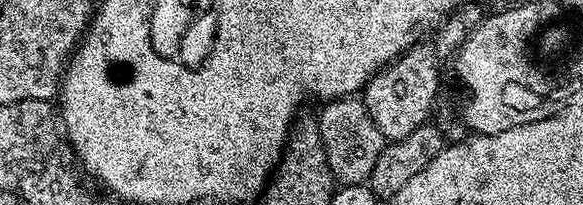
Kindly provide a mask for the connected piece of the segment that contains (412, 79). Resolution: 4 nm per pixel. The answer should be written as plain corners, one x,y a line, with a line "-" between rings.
416,43
399,54
385,69
379,70
361,90
361,99
388,142
405,139
417,127
432,120
431,108
439,93
440,54
434,44

